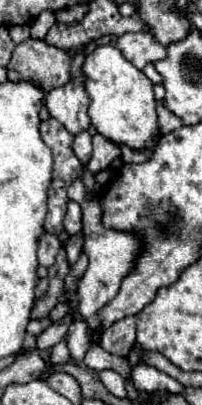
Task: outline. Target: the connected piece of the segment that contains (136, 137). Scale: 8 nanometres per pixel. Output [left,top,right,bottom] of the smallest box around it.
[81,44,161,148]

